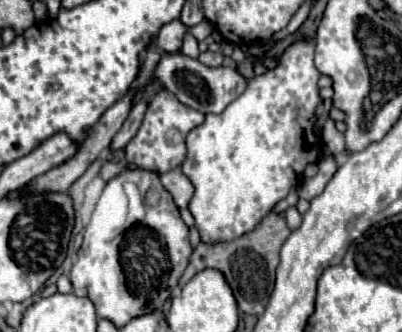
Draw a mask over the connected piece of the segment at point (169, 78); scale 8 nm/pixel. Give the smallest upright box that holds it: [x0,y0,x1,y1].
[152,52,246,114]

